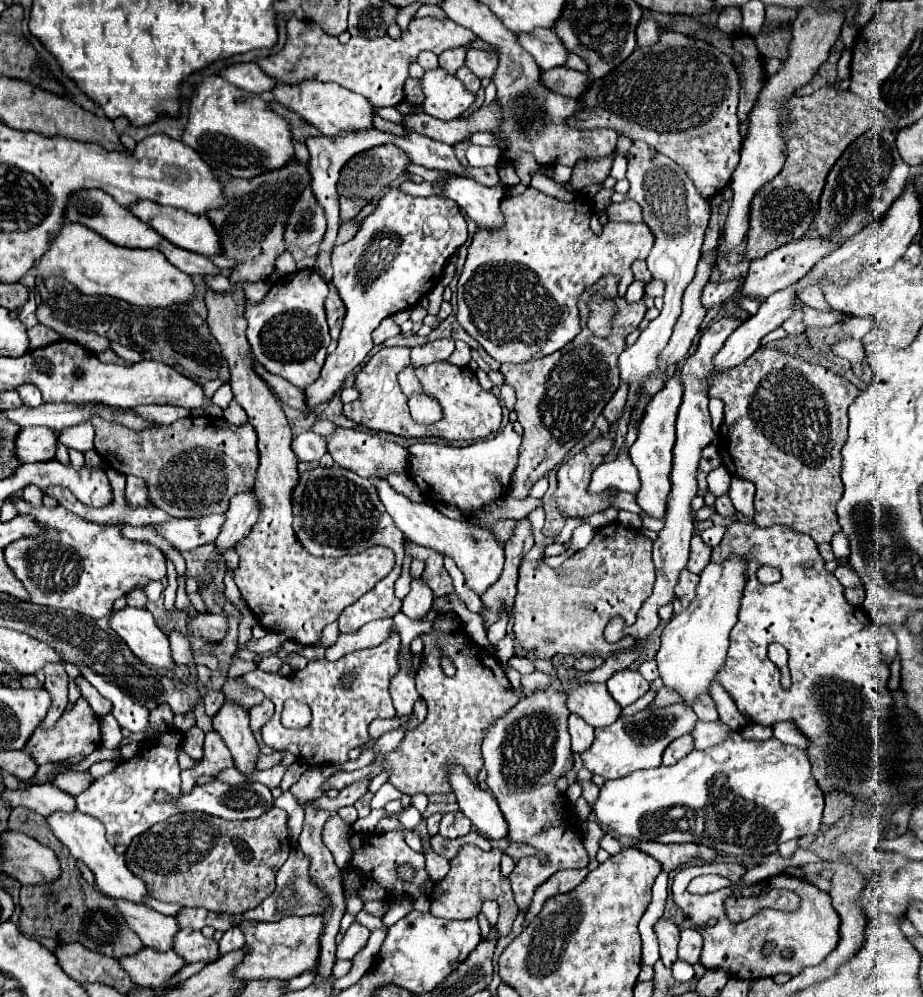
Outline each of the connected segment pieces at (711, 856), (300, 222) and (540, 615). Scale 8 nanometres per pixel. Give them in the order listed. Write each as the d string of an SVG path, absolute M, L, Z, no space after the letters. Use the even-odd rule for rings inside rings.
M637 842L635 848L643 850L645 854L653 856L657 862L661 862L661 870L663 872L671 872L675 868L679 868L685 862L695 860L715 860L717 852L701 846L701 844L659 844L659 842Z
M305 190L295 202L295 210L289 212L289 222L285 222L285 242L289 250L307 250L319 244L327 230L325 212L319 206L313 190Z
M611 522L597 530L587 548L579 550L559 568L551 568L545 562L523 562L513 604L515 640L521 648L535 650L539 658L631 650L635 646L633 636L617 644L607 644L603 630L615 616L623 616L627 626L633 626L637 620L637 610L649 598L655 584L651 548L653 542L639 530Z

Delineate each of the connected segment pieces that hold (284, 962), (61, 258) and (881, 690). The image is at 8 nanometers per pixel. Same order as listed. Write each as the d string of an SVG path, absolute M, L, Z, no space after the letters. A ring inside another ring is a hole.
M322 915L286 916L279 922L241 922L239 926L247 940L245 960L237 966L239 980L289 980L317 966L319 936L323 930Z
M69 222L63 224L59 236L51 240L49 250L37 262L37 274L43 278L63 276L83 294L107 294L129 304L149 308L189 304L195 294L195 284L191 276L169 264L161 252L115 246L87 226Z
M733 522L719 546L713 548L711 560L721 562L731 554L743 554L749 560L747 584L741 598L739 620L729 636L729 652L725 656L723 668L717 672L717 682L727 690L727 694L737 704L739 712L747 714L753 722L763 726L773 726L781 720L791 720L809 738L807 756L813 766L813 776L823 792L833 788L845 790L855 798L871 802L891 802L895 794L901 794L897 784L891 780L895 760L899 760L895 750L895 728L891 726L891 694L887 690L889 666L881 662L877 632L879 628L869 622L869 614L863 608L851 606L843 596L841 582L827 572L825 560L817 552L817 544L811 536L789 530L789 526L759 528L753 522ZM811 560L813 568L801 568L803 562ZM761 566L775 566L781 570L781 580L775 584L761 584L757 580L757 570ZM769 644L783 644L789 652L789 672L791 688L781 688L779 668L767 658Z

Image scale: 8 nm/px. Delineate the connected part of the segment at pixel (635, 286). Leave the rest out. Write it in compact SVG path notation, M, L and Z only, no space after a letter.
M635 280L635 282L629 286L629 290L627 290L627 294L625 294L625 300L627 300L627 302L639 302L641 296L643 296L643 288L645 288L645 284L639 282L639 280Z

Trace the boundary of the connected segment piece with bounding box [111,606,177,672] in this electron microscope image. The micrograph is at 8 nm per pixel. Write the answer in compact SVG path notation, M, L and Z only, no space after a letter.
M131 606L123 610L113 610L111 628L125 640L125 644L141 662L169 672L177 668L171 658L169 640L157 628L149 610L139 610Z

